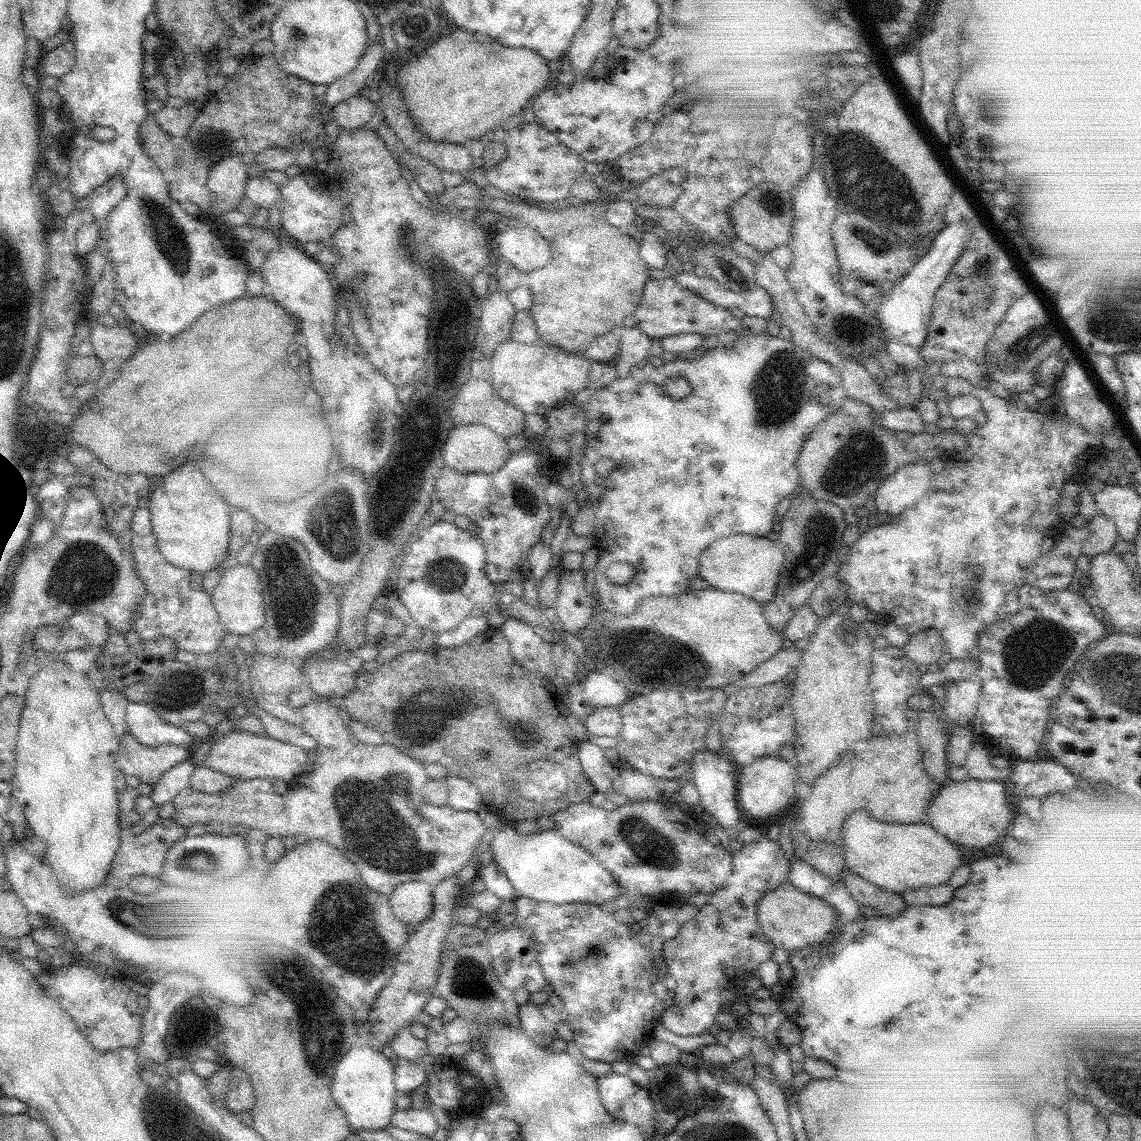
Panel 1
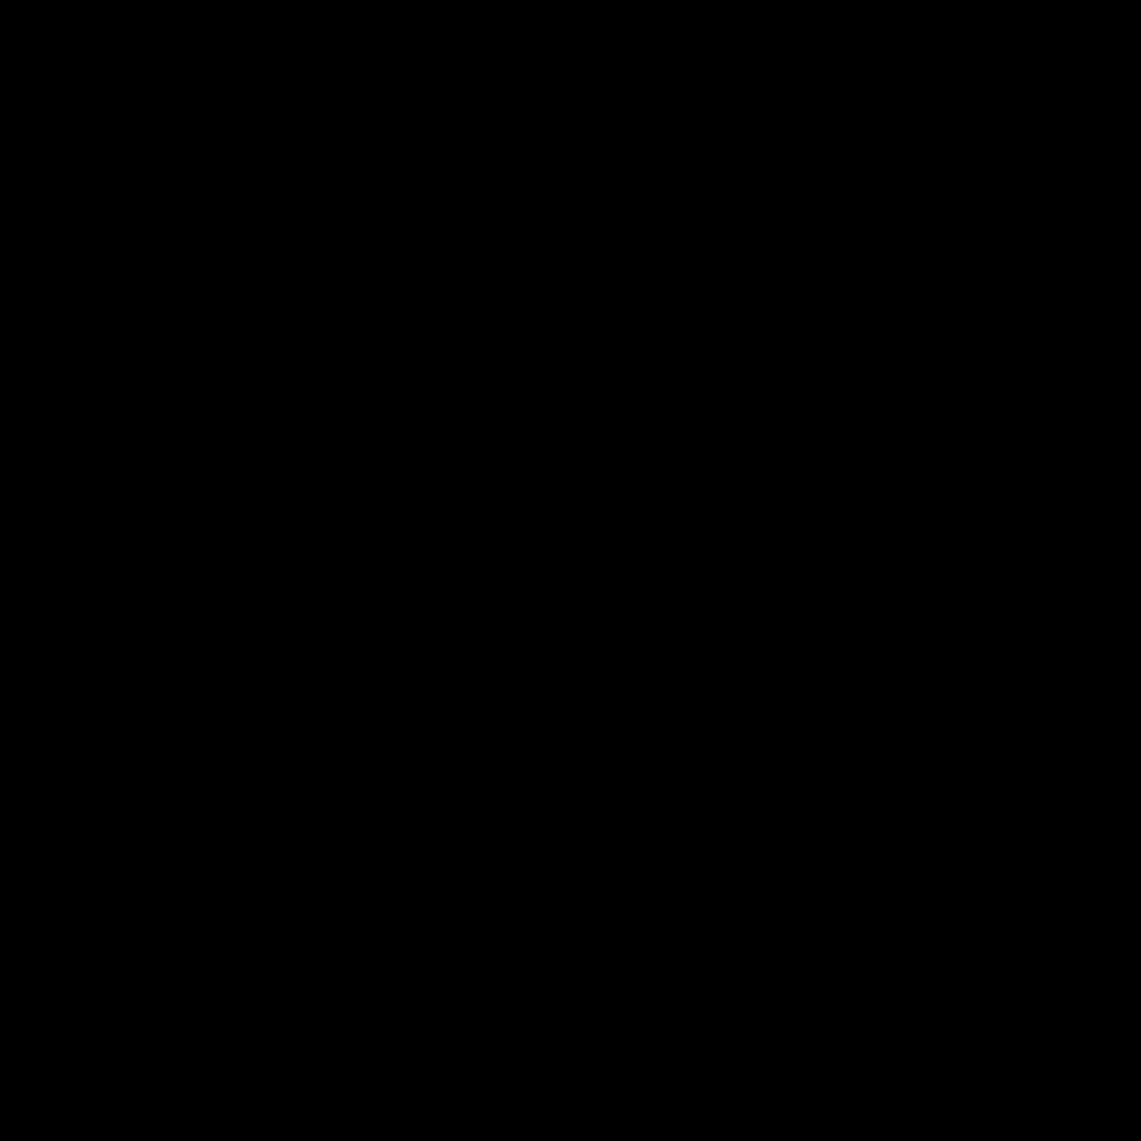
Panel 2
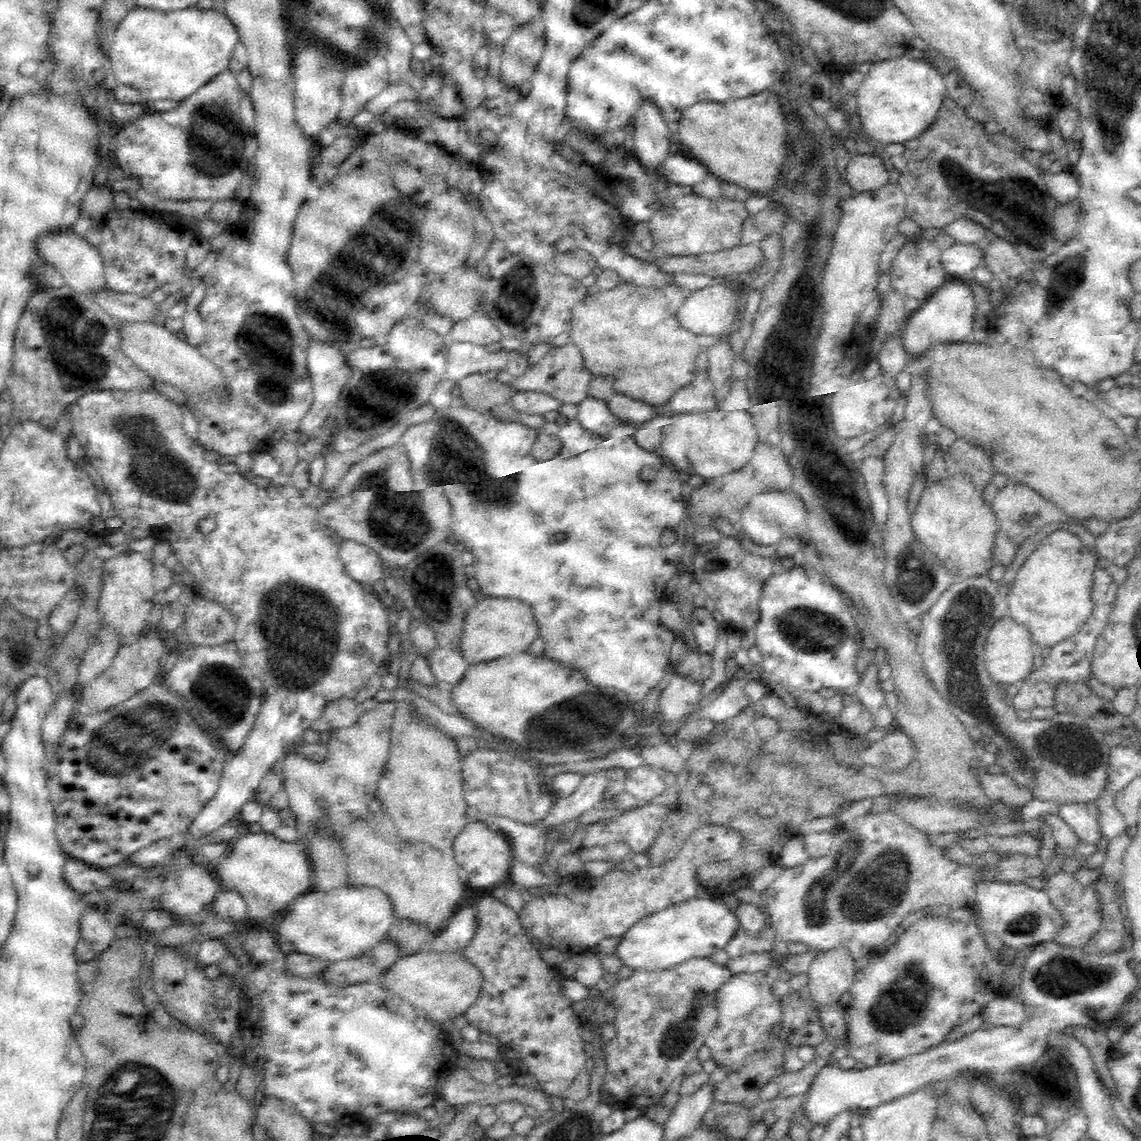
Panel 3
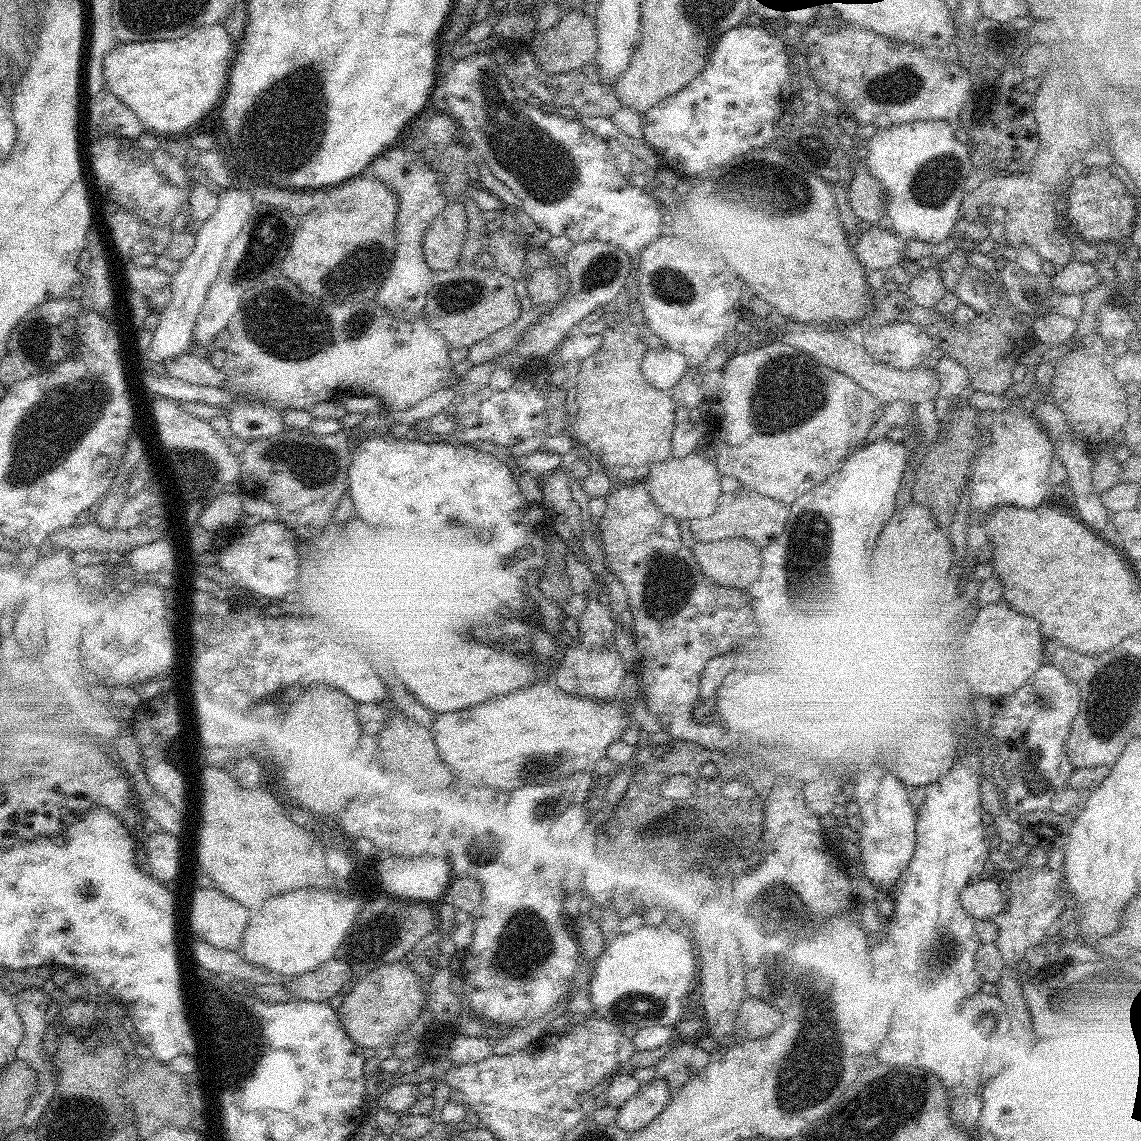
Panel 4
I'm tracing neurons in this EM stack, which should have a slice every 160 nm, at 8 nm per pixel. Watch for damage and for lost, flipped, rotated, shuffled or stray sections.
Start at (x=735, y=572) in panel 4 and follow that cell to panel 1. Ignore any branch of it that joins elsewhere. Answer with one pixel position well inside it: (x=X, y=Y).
(x=474, y=448)

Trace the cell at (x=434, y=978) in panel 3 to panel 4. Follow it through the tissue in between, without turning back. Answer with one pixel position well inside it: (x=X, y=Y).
(x=380, y=1005)

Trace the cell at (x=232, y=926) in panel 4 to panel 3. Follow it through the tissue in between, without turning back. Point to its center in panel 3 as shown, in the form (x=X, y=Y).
(x=269, y=874)

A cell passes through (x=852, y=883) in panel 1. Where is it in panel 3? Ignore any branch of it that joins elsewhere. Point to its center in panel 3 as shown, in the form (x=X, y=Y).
(x=370, y=967)

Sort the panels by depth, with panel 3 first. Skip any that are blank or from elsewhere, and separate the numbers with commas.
3, 1, 4

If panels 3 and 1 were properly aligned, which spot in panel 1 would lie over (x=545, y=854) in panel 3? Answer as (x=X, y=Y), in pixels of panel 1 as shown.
(x=709, y=801)

